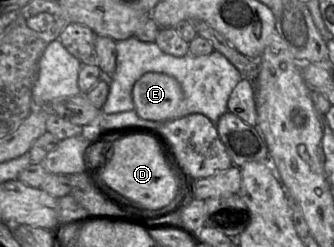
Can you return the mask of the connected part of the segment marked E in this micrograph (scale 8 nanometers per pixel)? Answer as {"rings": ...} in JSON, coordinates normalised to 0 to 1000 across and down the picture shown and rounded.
{"rings":[[[443,291],[425,304],[401,340],[395,393],[401,445],[434,486],[503,494],[521,482],[521,453],[548,409],[551,385],[536,332],[491,296]]]}

